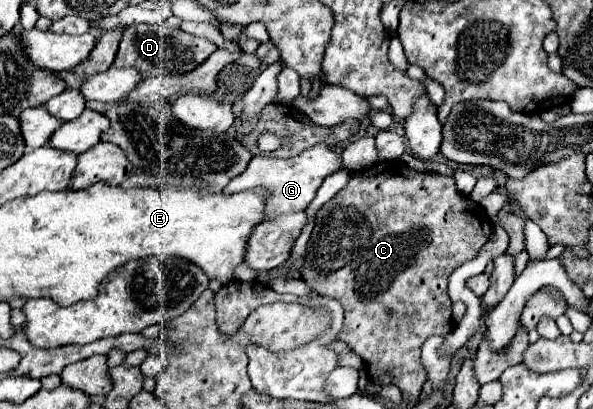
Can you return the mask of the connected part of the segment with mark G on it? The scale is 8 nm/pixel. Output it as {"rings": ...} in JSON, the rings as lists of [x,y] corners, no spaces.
{"rings":[[[315,145],[307,151],[303,151],[297,157],[291,159],[277,159],[277,157],[253,157],[247,165],[247,169],[229,181],[229,185],[223,189],[223,193],[239,193],[245,189],[265,187],[269,193],[267,205],[265,205],[265,219],[275,219],[283,213],[295,213],[305,211],[307,205],[313,201],[317,189],[321,187],[323,179],[335,171],[341,169],[341,157],[335,153],[329,145]]]}

